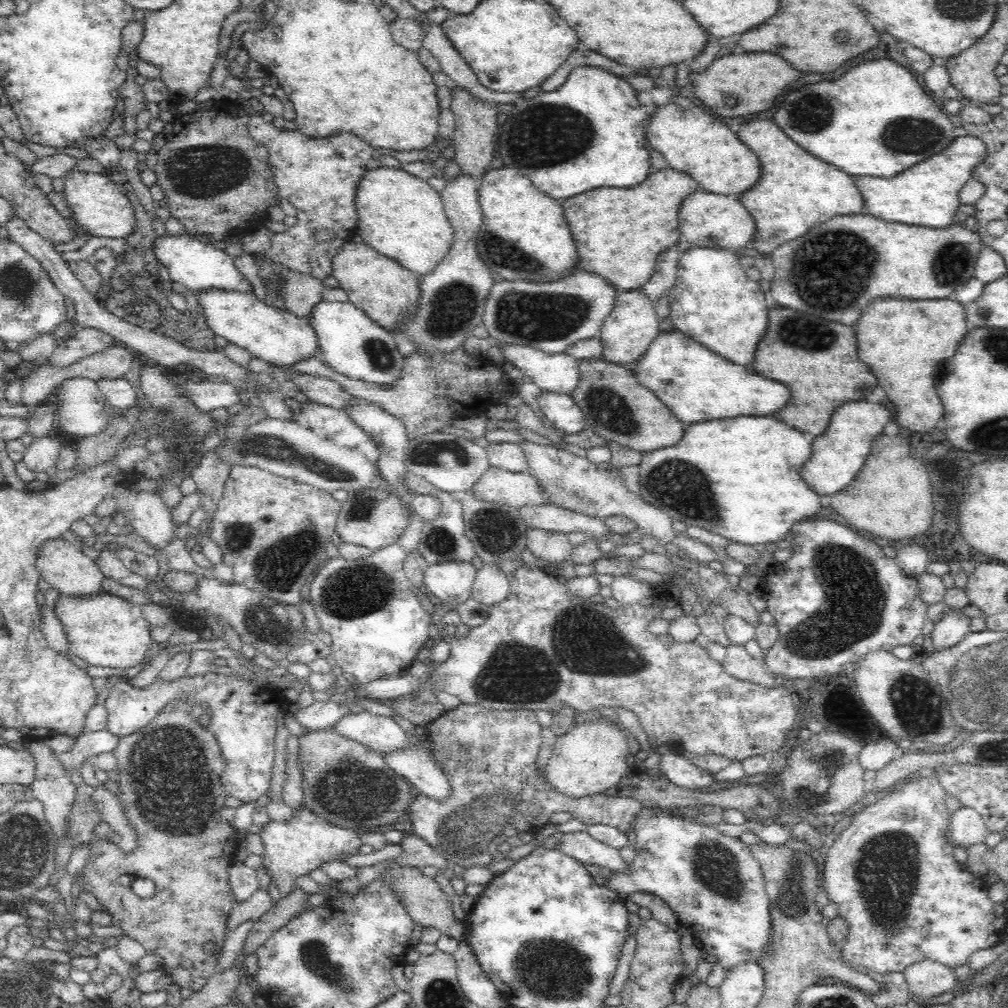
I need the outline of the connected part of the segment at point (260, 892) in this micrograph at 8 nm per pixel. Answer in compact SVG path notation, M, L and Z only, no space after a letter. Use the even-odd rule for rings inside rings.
M259 887L248 900L243 903L235 903L232 907L227 920L226 934L244 920L257 921L262 914L273 906L274 902L272 902L268 889Z

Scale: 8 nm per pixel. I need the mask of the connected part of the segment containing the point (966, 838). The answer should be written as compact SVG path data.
M962 805L951 814L951 838L958 847L984 843L988 835L982 816L970 806Z

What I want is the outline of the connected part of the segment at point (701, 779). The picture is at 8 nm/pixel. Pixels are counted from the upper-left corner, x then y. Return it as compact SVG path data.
M660 754L658 770L672 783L684 789L696 790L702 786L710 786L713 781L712 774L697 768L680 754Z

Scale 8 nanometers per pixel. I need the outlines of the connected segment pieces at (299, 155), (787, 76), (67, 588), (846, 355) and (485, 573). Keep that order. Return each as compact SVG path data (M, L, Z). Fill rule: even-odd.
M250 111L249 131L254 140L266 145L269 150L268 166L273 172L273 179L279 191L280 198L289 201L298 210L298 223L286 232L274 233L272 248L260 253L268 261L274 261L288 269L308 273L318 281L324 281L333 275L331 269L332 258L357 231L358 215L355 208L356 188L362 172L366 170L366 163L372 157L375 148L365 140L351 132L334 132L322 138L312 138L302 134L298 129L278 128L273 121L267 122L261 113Z
M735 48L722 58L714 60L708 68L690 70L689 86L692 87L692 91L702 101L703 106L720 116L734 118L734 116L756 114L756 112L772 108L776 96L782 94L782 90L786 86L790 86L794 80L798 80L798 76L800 76L800 72L794 70L780 56L774 56L768 52L744 52L744 54L736 56L738 52L744 51ZM726 94L738 96L738 103L733 107L728 107L724 103Z
M67 535L42 542L38 546L35 565L40 576L51 587L56 588L59 594L68 596L90 596L90 594L100 592L100 584L102 584L102 578L105 577L96 562L83 553L82 547Z
M772 300L769 301L768 310L768 328L764 338L754 348L749 367L752 372L786 385L792 394L787 400L788 404L767 416L778 418L813 436L822 434L830 422L830 414L842 402L862 400L874 390L876 376L856 356L854 328L806 312L796 312L793 308L780 308Z
M486 562L477 570L470 596L482 604L492 606L502 602L510 588L511 583L506 573L496 564Z

